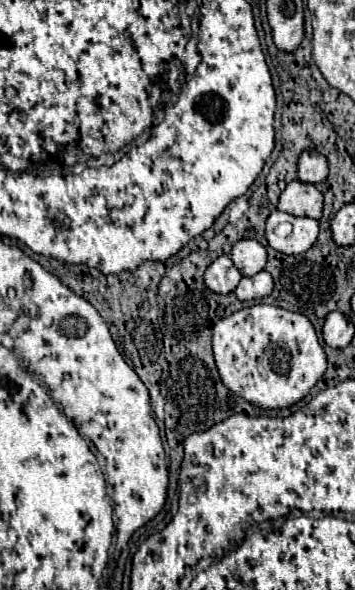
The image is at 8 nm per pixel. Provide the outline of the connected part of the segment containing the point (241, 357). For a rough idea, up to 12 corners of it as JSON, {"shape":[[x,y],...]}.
{"shape":[[253,305],[213,327],[225,387],[261,409],[327,369],[311,321]]}

